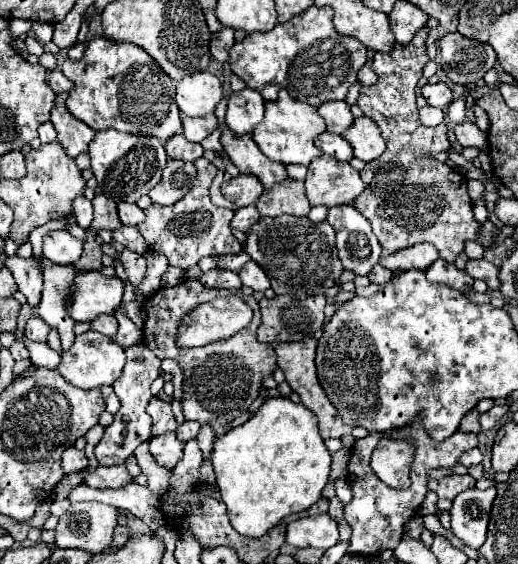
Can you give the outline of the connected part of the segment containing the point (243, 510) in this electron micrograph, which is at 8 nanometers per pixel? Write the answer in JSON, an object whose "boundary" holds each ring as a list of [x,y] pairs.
{"boundary":[[[283,396],[267,398],[245,424],[219,436],[213,446],[213,468],[221,498],[227,504],[229,520],[237,532],[251,538],[263,536],[285,516],[311,508],[321,498],[321,490],[329,482],[329,466],[331,452],[319,434],[315,414],[301,402],[295,404]]]}

